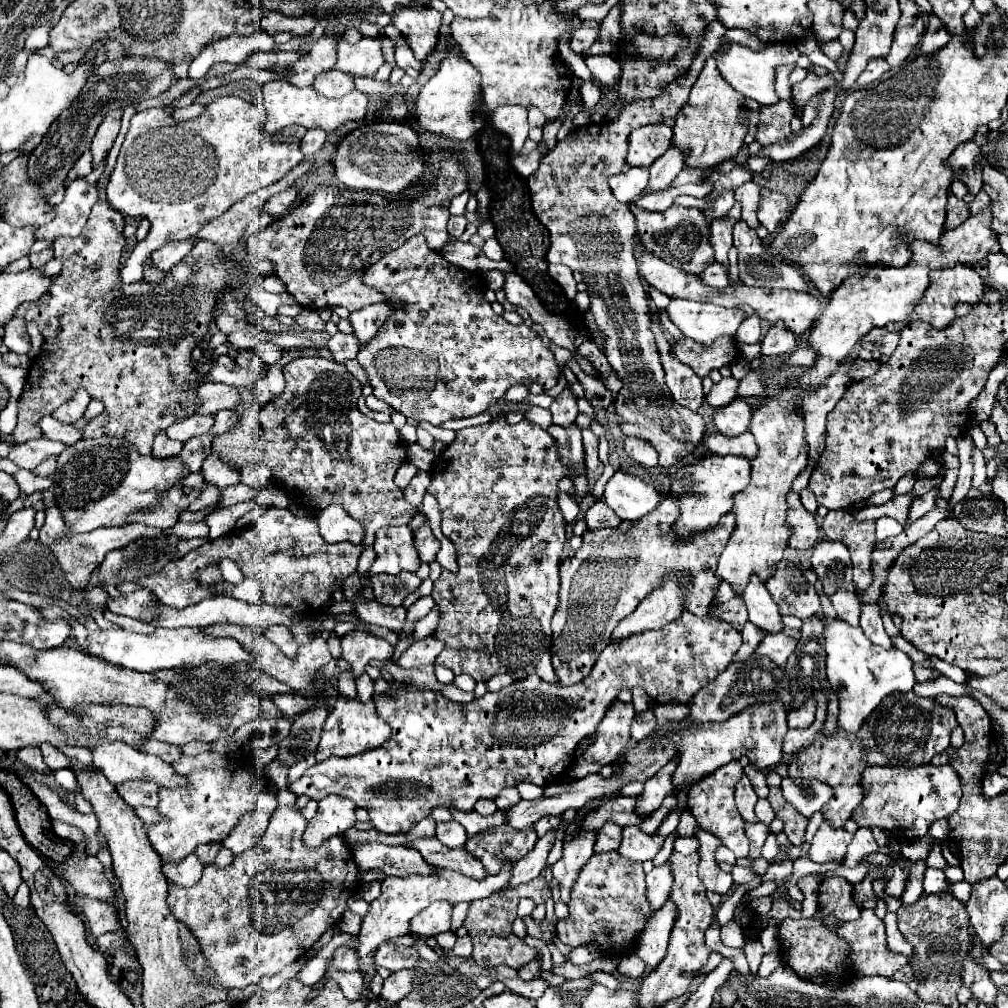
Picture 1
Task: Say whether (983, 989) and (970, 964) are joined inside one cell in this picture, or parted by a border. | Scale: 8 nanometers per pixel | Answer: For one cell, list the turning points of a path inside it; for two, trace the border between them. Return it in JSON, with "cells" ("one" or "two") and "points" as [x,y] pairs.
{"cells":"one","points":[[985,980]]}

